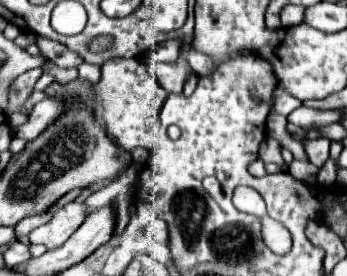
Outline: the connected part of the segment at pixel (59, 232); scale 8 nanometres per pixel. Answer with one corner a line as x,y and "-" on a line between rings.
73,201
67,207
59,209
53,219
29,233
29,243
41,243
49,251
61,247
73,233
75,229
81,227
81,223
87,217
87,207
81,201

